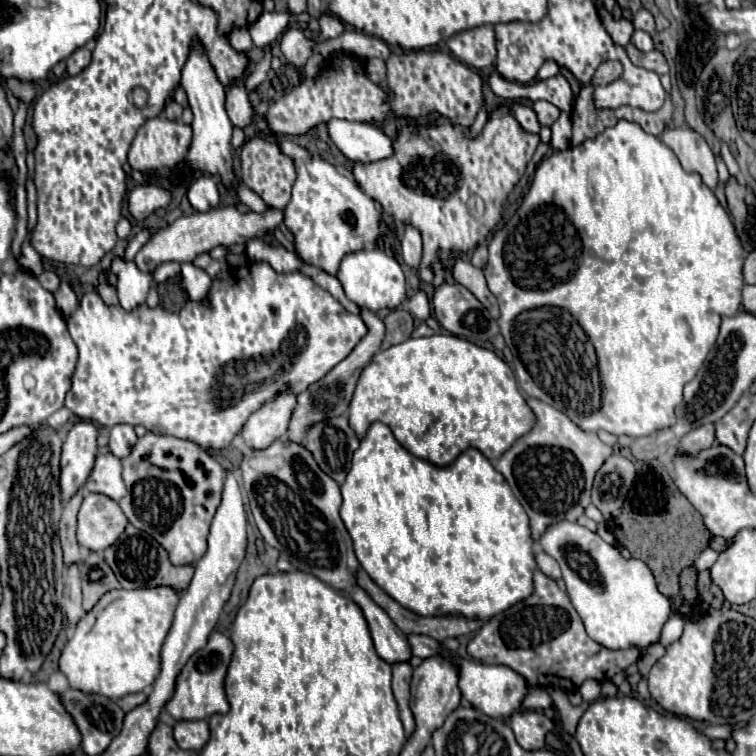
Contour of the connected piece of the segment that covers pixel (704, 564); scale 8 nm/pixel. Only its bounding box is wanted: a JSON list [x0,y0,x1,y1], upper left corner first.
[694,548,718,572]

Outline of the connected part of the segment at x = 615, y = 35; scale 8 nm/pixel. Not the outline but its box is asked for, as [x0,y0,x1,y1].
[602,10,634,46]

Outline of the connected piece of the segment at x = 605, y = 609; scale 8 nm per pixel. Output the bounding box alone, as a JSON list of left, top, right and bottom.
[538,520,670,650]

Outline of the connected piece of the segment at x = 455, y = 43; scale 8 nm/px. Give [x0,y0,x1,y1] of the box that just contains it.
[446,26,496,68]

